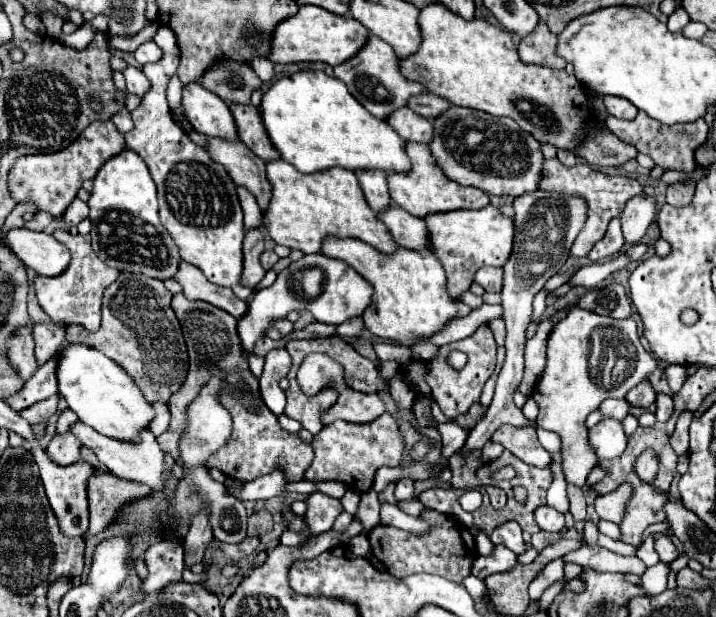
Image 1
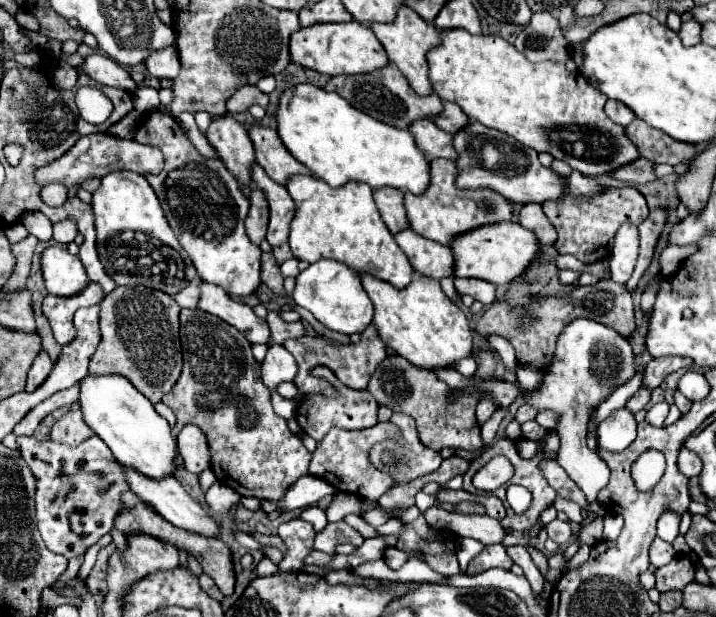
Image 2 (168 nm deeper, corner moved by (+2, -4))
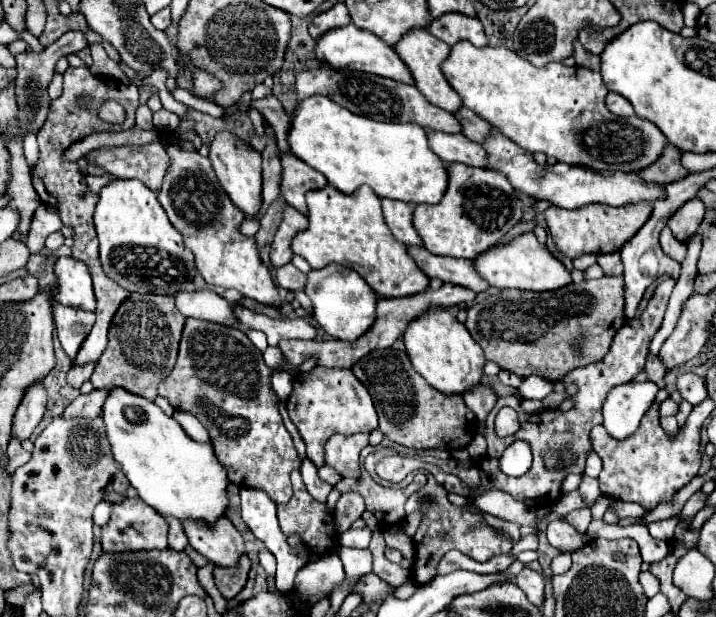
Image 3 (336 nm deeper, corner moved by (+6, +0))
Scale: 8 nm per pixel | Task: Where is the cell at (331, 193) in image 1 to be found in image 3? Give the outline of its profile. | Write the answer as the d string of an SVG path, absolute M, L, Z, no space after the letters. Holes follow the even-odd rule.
M326 185L318 191L308 191L308 221L310 227L296 235L292 249L304 257L312 269L322 269L330 263L344 265L356 271L380 297L398 299L418 295L428 289L428 275L408 255L408 247L394 239L390 233L380 199L370 187L360 187L356 195L344 195L334 187Z

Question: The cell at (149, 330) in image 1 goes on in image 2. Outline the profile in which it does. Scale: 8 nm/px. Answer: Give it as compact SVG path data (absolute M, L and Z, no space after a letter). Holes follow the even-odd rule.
M116 287L100 301L102 339L90 359L90 371L124 375L154 405L176 385L182 371L178 335L178 303L164 291L148 287Z

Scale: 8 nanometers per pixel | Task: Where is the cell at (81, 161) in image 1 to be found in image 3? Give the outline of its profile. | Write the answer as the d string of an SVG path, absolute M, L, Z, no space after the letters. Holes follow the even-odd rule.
M164 143L148 147L102 147L90 151L86 157L116 179L138 179L152 191L162 189L166 169L172 163Z

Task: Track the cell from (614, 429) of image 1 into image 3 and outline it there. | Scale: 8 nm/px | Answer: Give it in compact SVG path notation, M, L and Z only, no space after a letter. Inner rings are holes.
M630 381L612 387L602 405L606 431L616 439L630 437L654 403L656 393L658 387L652 381Z

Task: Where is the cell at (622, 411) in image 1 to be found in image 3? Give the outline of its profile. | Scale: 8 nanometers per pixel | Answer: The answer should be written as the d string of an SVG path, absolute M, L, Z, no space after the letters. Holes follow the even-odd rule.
M648 355L648 361L646 361L646 373L648 373L648 379L654 381L659 389L665 387L664 375L666 375L666 365L660 361L658 355Z

